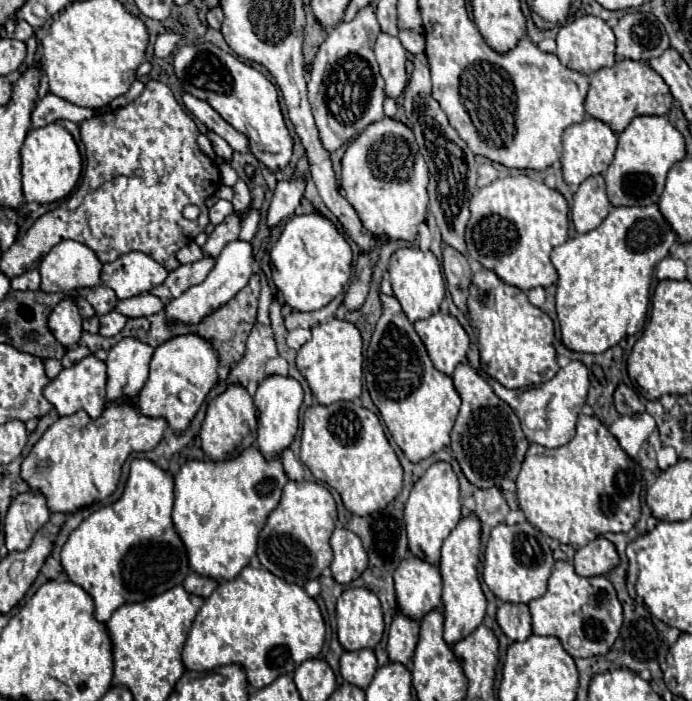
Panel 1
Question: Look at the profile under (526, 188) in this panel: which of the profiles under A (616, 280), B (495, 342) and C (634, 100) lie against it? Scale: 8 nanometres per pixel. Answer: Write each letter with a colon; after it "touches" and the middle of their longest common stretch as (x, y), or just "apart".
A: touches (553, 263)
B: touches (501, 278)
C: apart

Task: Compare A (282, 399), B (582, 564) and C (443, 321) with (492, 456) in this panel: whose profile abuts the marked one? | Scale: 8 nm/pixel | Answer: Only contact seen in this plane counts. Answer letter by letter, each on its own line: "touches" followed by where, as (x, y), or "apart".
A: apart
B: apart
C: touches (457, 365)

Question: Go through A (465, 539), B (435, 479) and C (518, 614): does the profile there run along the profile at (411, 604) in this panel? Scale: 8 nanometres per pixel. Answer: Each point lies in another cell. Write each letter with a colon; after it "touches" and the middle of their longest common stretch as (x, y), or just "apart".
A: touches (442, 586)
B: touches (424, 558)
C: apart

